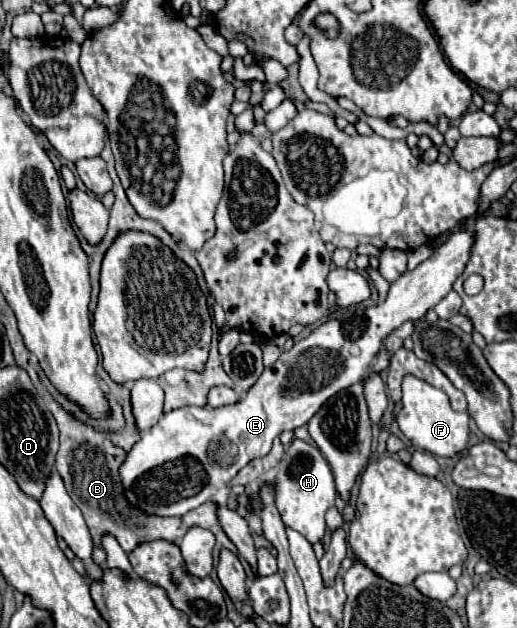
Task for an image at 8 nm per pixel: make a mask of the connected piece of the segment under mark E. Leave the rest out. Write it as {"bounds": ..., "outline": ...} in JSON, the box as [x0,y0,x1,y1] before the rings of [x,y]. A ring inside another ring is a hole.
{"bounds":[119,231,473,517],"outline":[[[453,231],[427,261],[413,271],[405,271],[391,283],[383,303],[365,309],[349,309],[341,317],[329,319],[313,329],[305,339],[297,341],[291,351],[283,351],[271,367],[265,367],[245,399],[219,409],[181,407],[165,413],[155,427],[141,435],[119,467],[129,507],[145,511],[147,515],[179,517],[207,503],[219,489],[227,487],[237,471],[251,459],[267,455],[277,435],[305,425],[329,397],[361,381],[387,335],[405,321],[421,319],[451,291],[469,261],[473,237],[473,231]],[[303,357],[307,361],[305,377],[301,377]]]}

